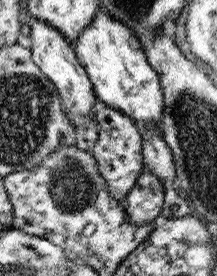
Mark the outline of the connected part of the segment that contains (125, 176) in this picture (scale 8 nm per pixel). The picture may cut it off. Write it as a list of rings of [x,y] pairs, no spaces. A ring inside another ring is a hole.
[[[103,105],[96,107],[95,121],[97,134],[90,152],[95,159],[98,175],[106,184],[105,190],[109,195],[119,201],[125,201],[128,190],[136,183],[143,169],[138,126],[119,111]]]

